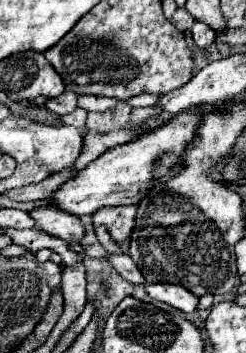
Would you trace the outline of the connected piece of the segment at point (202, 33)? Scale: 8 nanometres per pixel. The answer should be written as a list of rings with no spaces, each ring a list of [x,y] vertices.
[[[195,21],[193,29],[191,29],[191,35],[193,35],[195,47],[199,47],[199,49],[203,49],[203,51],[207,51],[207,49],[215,43],[215,31],[209,29],[205,23]]]

